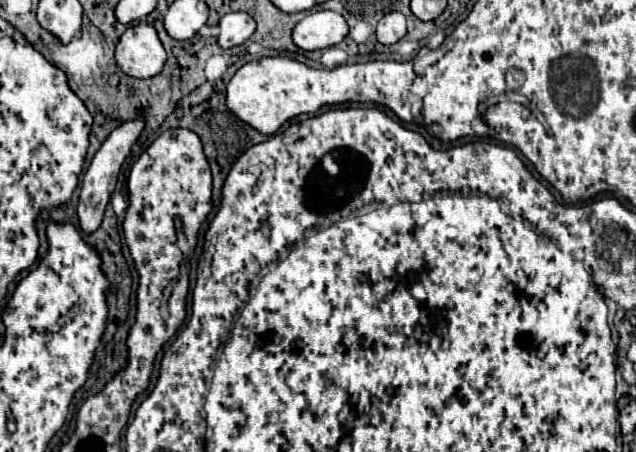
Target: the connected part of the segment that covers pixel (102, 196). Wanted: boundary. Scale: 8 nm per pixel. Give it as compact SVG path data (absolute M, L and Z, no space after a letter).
M132 119L132 121L124 121L120 127L116 127L108 137L106 141L102 143L102 147L96 151L88 171L84 173L84 179L82 179L82 189L80 189L80 203L78 203L78 219L80 219L80 225L86 233L92 233L98 229L100 221L102 221L102 215L104 215L104 209L110 201L110 195L116 187L116 181L118 181L118 173L120 173L120 167L124 163L124 159L128 157L132 145L136 143L136 139L140 137L144 129L144 121L142 119Z

